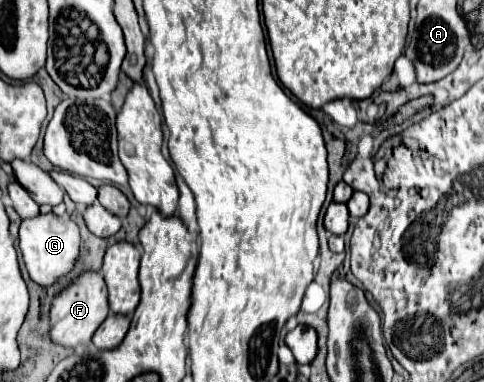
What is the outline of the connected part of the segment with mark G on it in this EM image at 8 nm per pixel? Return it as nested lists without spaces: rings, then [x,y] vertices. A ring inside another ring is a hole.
[[[40,214],[30,220],[22,220],[20,232],[18,232],[18,246],[22,250],[22,260],[26,264],[26,270],[30,274],[30,280],[34,280],[38,286],[52,286],[56,284],[62,276],[68,276],[76,260],[80,256],[80,232],[74,220],[66,220],[60,216],[50,214]]]

